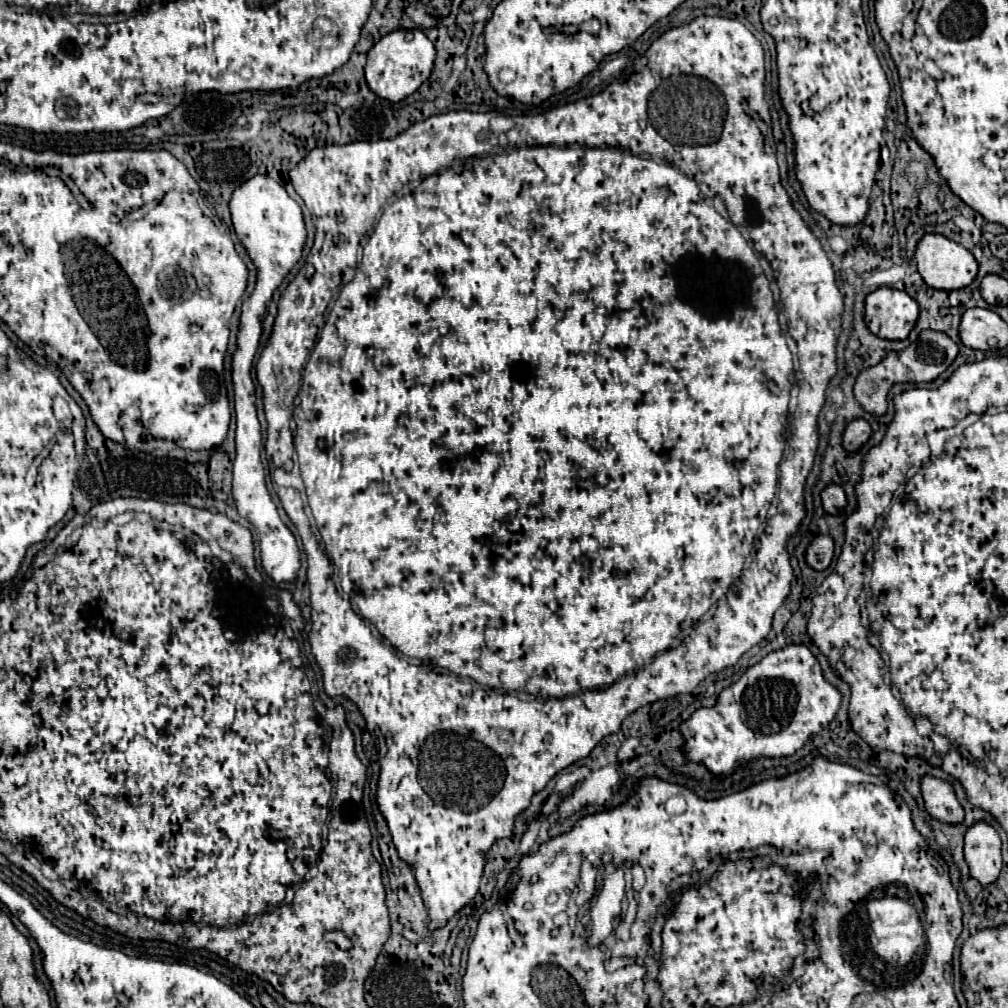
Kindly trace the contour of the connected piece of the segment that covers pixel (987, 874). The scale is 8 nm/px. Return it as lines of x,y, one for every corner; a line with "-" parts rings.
984,820
972,824
964,838
964,856
970,874
984,886
996,882
1002,870
1002,852
998,832

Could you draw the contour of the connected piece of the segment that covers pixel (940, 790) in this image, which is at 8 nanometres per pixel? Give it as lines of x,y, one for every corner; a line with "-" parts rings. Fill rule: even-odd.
926,774
922,778
922,796
926,802
926,810
934,818
942,822
950,822
950,824
958,824
964,820
964,810
950,782

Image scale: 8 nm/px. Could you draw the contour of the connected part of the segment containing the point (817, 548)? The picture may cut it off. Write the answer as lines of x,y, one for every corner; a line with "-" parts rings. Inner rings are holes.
824,534
814,538
814,542
808,546
806,562
814,570
826,570
830,566
832,558
834,558
834,540
830,536
824,536

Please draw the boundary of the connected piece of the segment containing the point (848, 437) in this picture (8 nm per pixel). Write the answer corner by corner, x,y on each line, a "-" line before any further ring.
852,420
844,432
844,448
848,452
858,452
872,436
872,428
866,420

